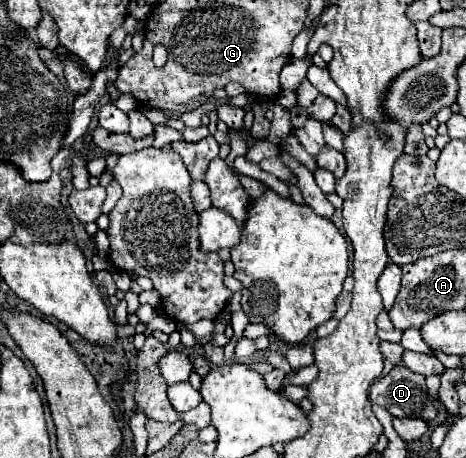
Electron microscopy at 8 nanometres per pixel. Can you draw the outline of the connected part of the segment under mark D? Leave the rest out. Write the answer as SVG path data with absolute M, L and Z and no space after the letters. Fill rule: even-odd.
M395 365L387 377L371 387L369 399L385 407L393 417L419 417L433 421L437 417L435 401L425 393L423 375L417 375L403 365Z

